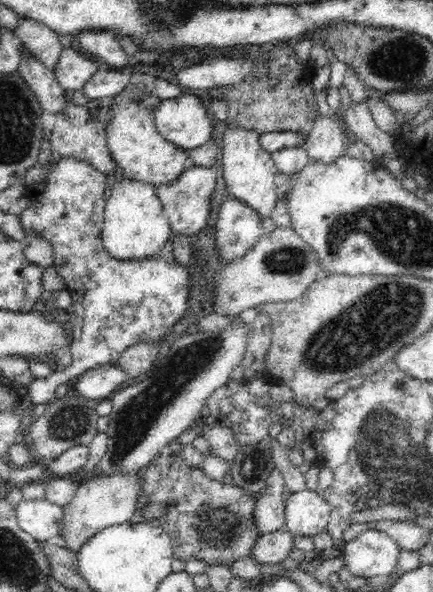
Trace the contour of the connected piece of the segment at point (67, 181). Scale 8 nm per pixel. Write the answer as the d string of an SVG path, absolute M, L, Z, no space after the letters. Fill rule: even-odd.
M63 157L59 159L47 180L29 190L30 203L20 215L25 233L34 233L53 246L55 271L64 279L66 290L70 293L72 306L66 312L72 325L73 340L70 345L72 364L69 367L54 367L48 377L34 379L27 385L29 400L39 410L56 397L56 389L62 383L81 377L88 369L98 365L114 364L119 356L139 341L159 341L167 335L173 325L183 319L189 295L188 266L180 265L173 256L173 240L161 248L157 255L142 260L119 260L109 256L101 239L104 224L105 188L107 176L92 165L79 159Z

